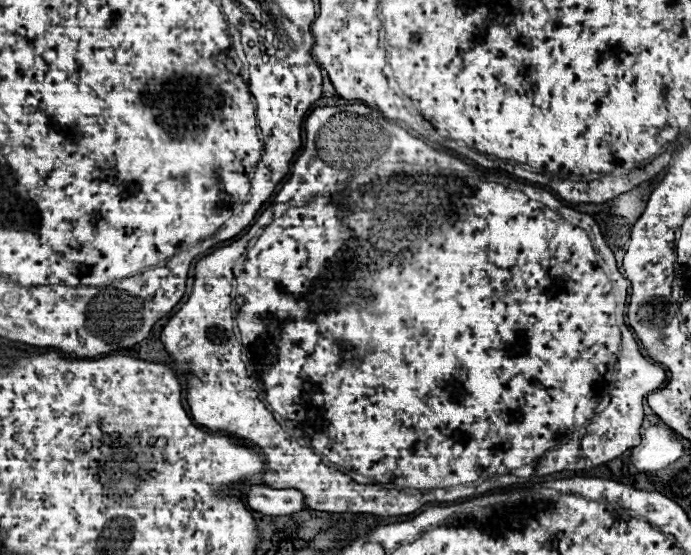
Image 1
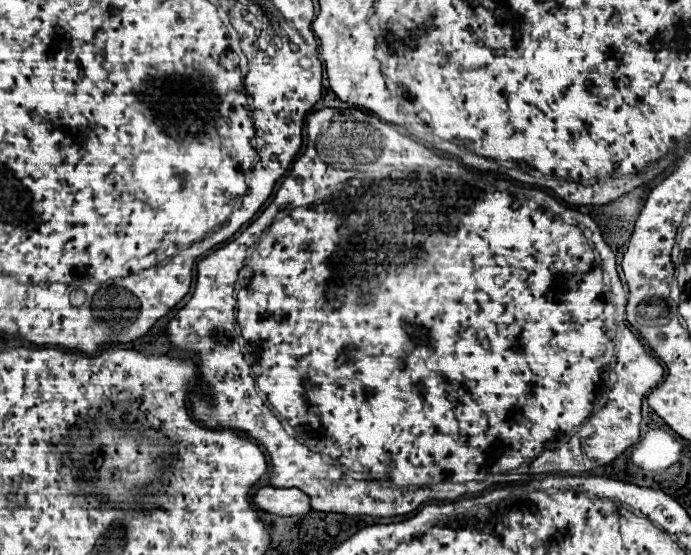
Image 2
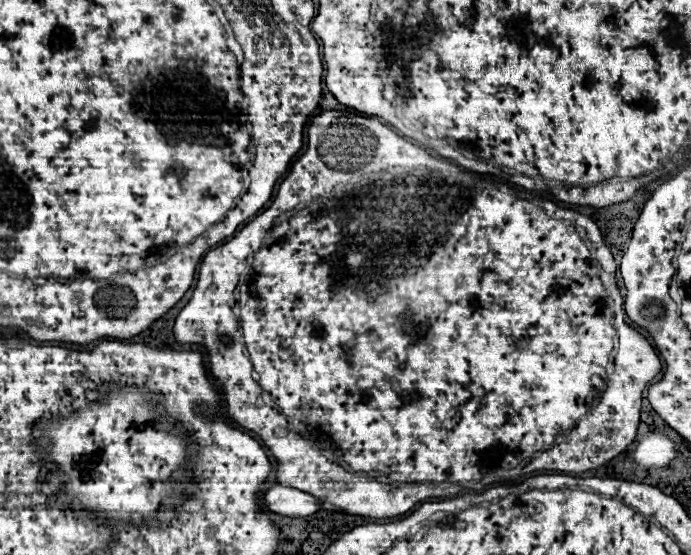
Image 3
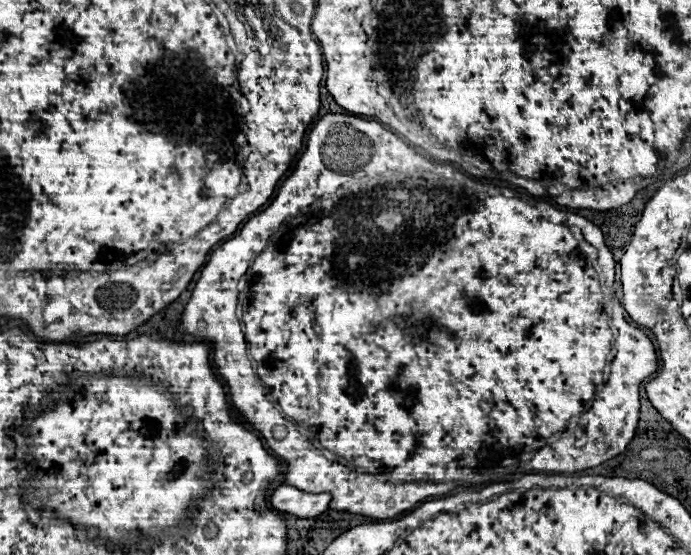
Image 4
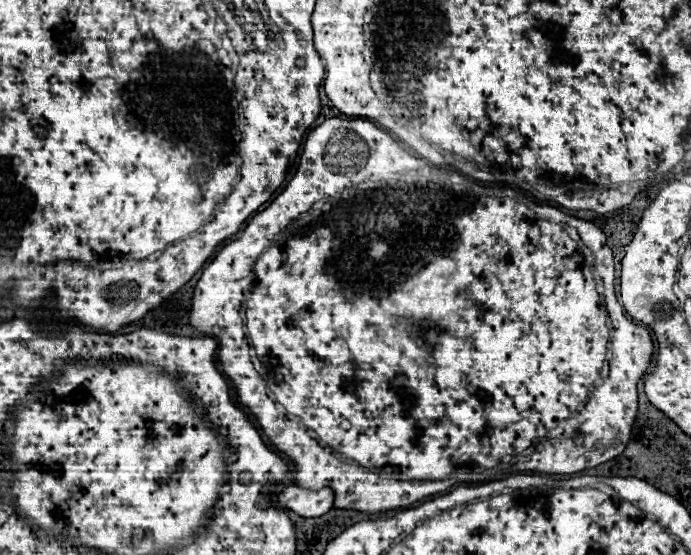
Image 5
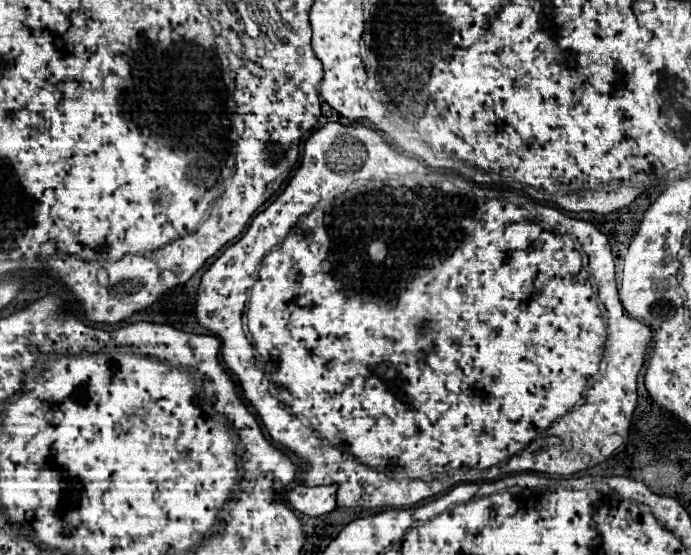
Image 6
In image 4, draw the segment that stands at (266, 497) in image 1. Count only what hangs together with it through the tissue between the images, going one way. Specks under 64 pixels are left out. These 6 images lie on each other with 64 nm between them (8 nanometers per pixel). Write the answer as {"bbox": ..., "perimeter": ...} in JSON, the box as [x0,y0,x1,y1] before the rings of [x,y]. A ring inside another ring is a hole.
{"bbox":[270,484,330,518],"perimeter":[[[286,484],[278,486],[270,496],[270,504],[274,510],[294,514],[300,518],[312,518],[312,516],[326,512],[328,502],[330,502],[330,494],[326,494],[326,492],[310,494],[310,492],[302,492],[298,488],[292,488]]]}

